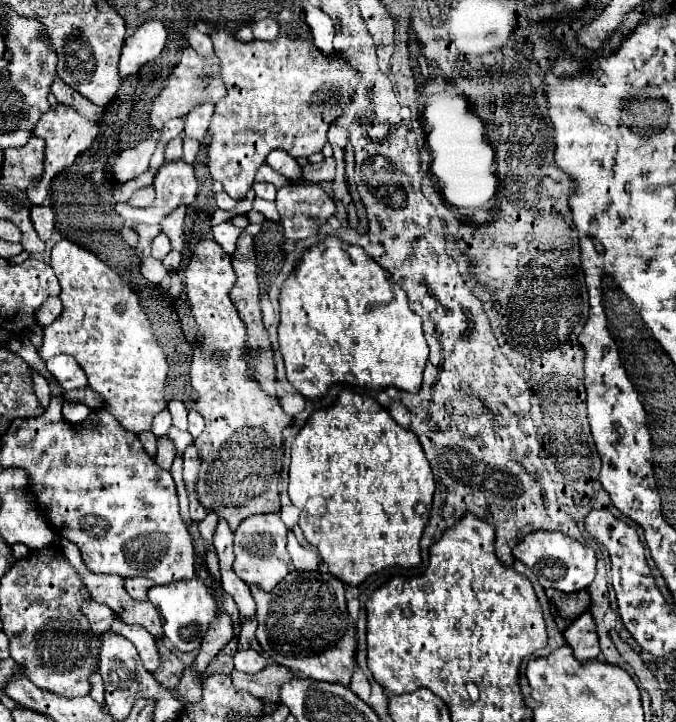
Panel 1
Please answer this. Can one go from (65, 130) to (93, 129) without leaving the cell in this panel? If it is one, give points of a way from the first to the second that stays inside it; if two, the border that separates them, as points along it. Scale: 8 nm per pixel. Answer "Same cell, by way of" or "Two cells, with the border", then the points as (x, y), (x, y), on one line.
Same cell, by way of (78, 126)

